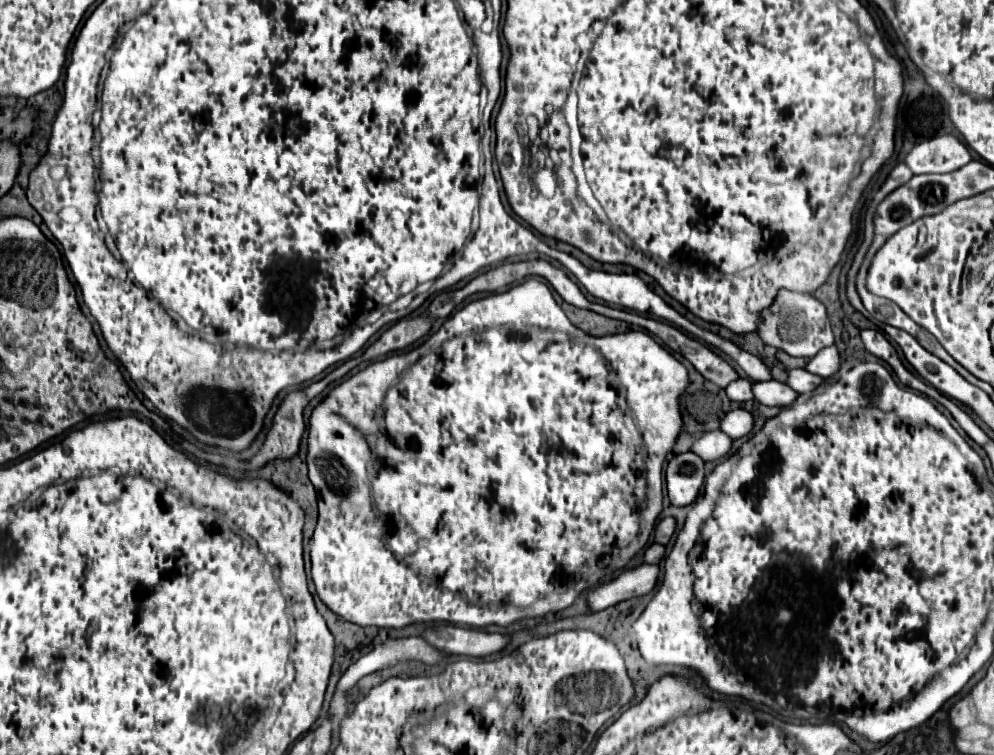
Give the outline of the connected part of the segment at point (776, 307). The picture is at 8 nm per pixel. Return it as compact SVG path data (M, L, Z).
M780 290L772 308L764 310L764 322L760 324L758 334L766 344L784 350L790 356L802 356L802 358L812 358L824 346L834 344L834 334L824 304L818 302L814 296L790 290Z

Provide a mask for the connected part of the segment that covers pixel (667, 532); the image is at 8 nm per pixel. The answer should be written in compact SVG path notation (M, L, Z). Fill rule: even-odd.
M664 518L664 520L660 520L660 524L656 526L656 532L654 532L654 542L666 546L666 544L670 542L674 530L676 530L676 520L674 520L674 518Z

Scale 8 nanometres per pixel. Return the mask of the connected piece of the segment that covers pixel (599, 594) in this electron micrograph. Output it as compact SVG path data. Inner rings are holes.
M642 564L632 570L624 570L616 580L598 586L588 594L588 606L598 612L610 608L622 600L630 600L636 596L644 596L654 590L658 582L660 568L654 564Z

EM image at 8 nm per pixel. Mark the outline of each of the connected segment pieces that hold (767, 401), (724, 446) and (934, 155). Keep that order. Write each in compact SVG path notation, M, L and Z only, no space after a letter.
M768 380L768 382L756 382L754 384L754 396L764 406L790 406L798 398L798 394L784 382Z
M714 430L714 432L706 432L702 438L698 438L692 446L692 450L702 458L702 460L718 460L722 456L728 454L728 450L732 448L732 438L728 434L724 434L722 430Z
M943 134L918 143L906 156L906 164L914 174L949 173L972 160L966 148L956 136Z

